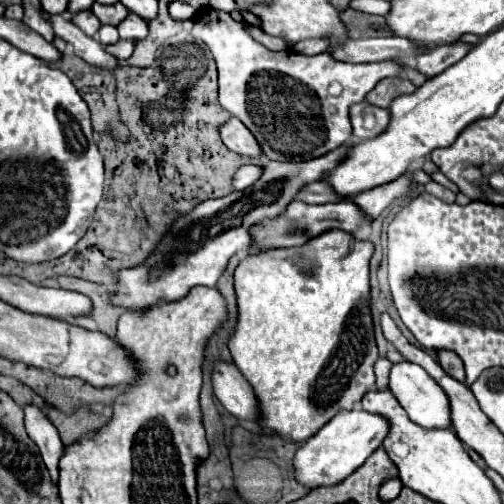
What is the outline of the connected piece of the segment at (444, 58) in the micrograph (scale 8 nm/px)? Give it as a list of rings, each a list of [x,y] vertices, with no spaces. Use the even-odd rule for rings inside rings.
[[[453,42],[453,44],[441,44],[421,56],[417,56],[417,62],[415,62],[415,68],[423,74],[427,74],[429,78],[431,76],[437,76],[441,74],[443,70],[447,70],[449,66],[453,66],[455,62],[459,62],[469,50],[473,48],[473,44],[465,44],[465,42]]]

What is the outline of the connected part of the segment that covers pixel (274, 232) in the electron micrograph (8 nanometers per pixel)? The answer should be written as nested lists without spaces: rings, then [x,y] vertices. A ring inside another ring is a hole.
[[[295,200],[293,204],[287,206],[285,214],[281,214],[275,220],[265,220],[263,224],[259,224],[259,226],[255,226],[251,230],[251,234],[255,238],[255,246],[251,248],[251,252],[257,252],[257,244],[259,244],[259,250],[301,246],[307,240],[311,240],[313,236],[319,236],[321,232],[331,230],[331,228],[339,228],[339,230],[345,230],[349,234],[355,234],[357,230],[369,226],[371,222],[373,220],[361,208],[357,208],[355,202],[349,202],[349,200],[337,202],[337,204],[321,204],[321,206],[311,206],[311,204],[305,204],[305,202]]]

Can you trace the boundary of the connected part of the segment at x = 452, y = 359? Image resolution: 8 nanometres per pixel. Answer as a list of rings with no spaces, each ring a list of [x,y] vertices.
[[[441,350],[441,352],[439,352],[439,356],[437,356],[437,360],[439,360],[441,368],[443,368],[449,376],[453,376],[453,378],[455,378],[455,380],[459,380],[459,382],[465,382],[463,362],[461,362],[461,358],[459,358],[455,352]]]

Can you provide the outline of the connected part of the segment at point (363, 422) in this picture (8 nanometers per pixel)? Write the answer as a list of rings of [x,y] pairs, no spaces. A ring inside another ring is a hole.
[[[351,410],[351,412],[337,412],[311,440],[305,440],[295,454],[295,472],[297,480],[309,488],[317,486],[333,486],[347,478],[353,470],[357,470],[379,446],[381,440],[389,434],[389,422],[383,416],[365,410]]]

